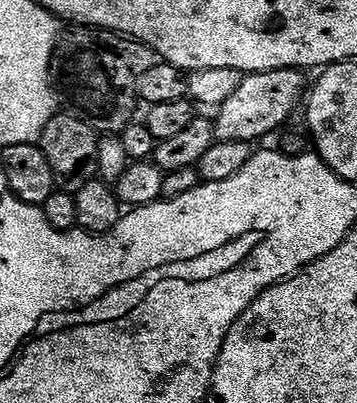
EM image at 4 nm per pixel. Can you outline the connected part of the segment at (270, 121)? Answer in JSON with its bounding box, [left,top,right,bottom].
[212,69,307,143]

